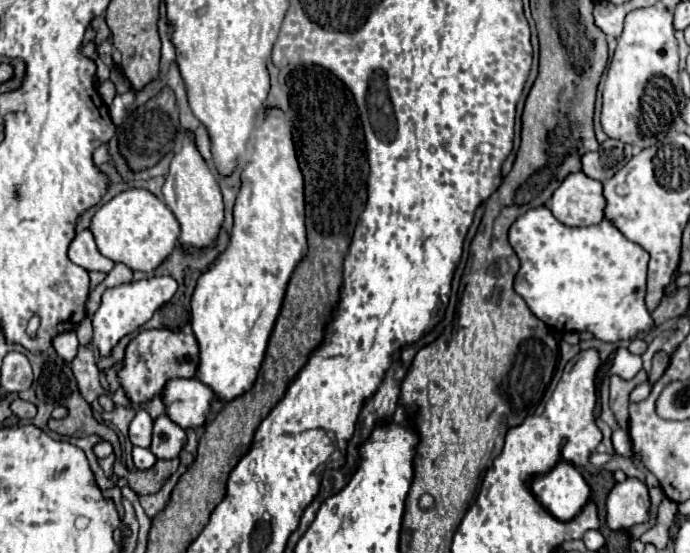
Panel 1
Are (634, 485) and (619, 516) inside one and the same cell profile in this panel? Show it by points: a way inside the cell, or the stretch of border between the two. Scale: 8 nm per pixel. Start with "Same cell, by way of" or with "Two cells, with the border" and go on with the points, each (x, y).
Same cell, by way of (624, 500)

